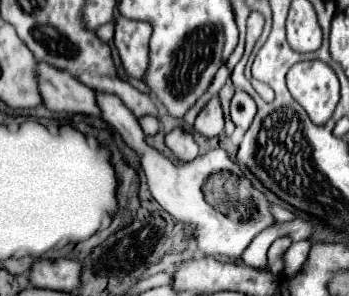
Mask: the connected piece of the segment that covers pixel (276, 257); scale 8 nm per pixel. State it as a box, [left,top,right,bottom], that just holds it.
[269,237,293,275]

